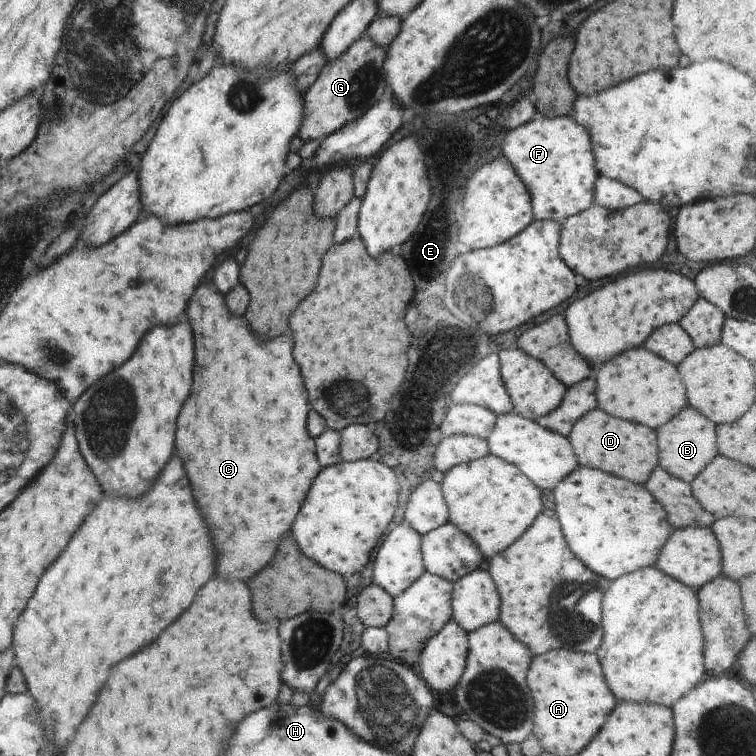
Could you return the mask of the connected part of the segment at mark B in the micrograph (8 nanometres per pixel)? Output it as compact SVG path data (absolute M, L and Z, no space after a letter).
M690 405L655 431L657 432L660 468L684 482L691 483L702 472L702 468L706 468L708 462L712 462L714 456L718 455L716 454L714 424Z

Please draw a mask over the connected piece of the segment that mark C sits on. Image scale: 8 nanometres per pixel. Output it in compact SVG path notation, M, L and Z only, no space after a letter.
M203 281L188 300L186 312L194 330L196 360L192 390L176 418L176 452L188 470L194 498L212 528L218 550L218 574L226 580L248 580L273 561L282 534L292 528L304 504L302 500L320 472L314 440L306 432L308 392L304 390L298 364L292 360L292 336L282 334L266 344L244 318L228 312L224 296L215 285Z

